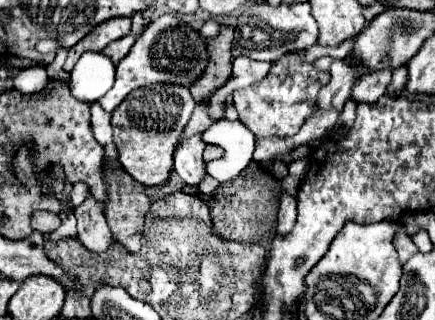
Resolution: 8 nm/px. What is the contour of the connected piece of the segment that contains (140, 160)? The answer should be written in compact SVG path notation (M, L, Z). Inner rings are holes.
M165 82L133 90L125 102L113 110L111 126L113 142L119 150L119 162L137 182L145 186L159 186L169 180L177 140L187 126L193 108L195 102L187 86Z

